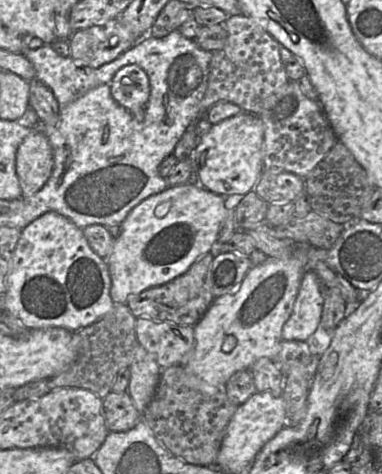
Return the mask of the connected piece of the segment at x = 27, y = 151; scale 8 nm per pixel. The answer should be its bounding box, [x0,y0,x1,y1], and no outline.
[16,128,54,198]

